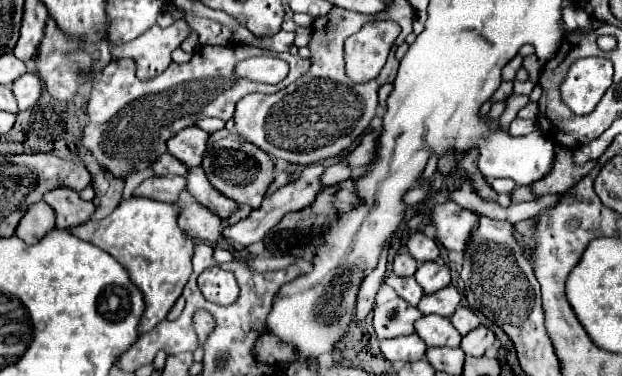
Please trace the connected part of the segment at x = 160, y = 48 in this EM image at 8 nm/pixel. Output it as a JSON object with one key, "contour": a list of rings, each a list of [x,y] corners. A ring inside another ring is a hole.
{"contour":[[[176,21],[166,29],[154,25],[134,41],[112,47],[112,55],[120,59],[122,57],[132,59],[136,63],[138,77],[150,79],[170,65],[170,53],[176,47],[180,47],[180,43],[188,35],[190,25],[186,21]]]}

